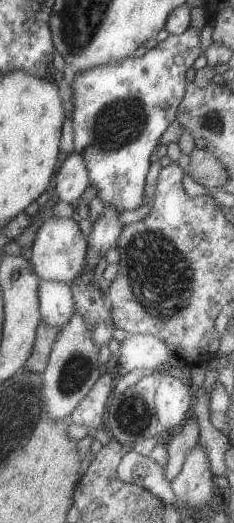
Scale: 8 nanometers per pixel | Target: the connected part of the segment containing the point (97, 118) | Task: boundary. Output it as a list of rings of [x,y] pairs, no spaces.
[[[189,27],[183,34],[180,35],[169,35],[165,40],[157,43],[155,48],[148,50],[143,57],[134,57],[133,54],[126,56],[121,61],[113,61],[109,64],[103,66],[91,67],[90,69],[75,72],[76,75],[73,79],[73,84],[70,84],[72,88],[72,102],[73,102],[73,113],[72,121],[74,122],[74,147],[86,162],[86,167],[89,175],[89,182],[91,187],[97,188],[97,195],[99,200],[103,202],[105,207],[113,207],[118,211],[133,210],[143,206],[145,202],[145,177],[151,166],[151,154],[153,150],[159,146],[159,138],[167,130],[167,127],[171,122],[176,119],[177,116],[177,106],[181,104],[183,97],[186,93],[186,84],[188,81],[185,79],[185,73],[188,68],[193,66],[195,60],[201,52],[200,46],[200,34],[195,31],[192,27]]]

